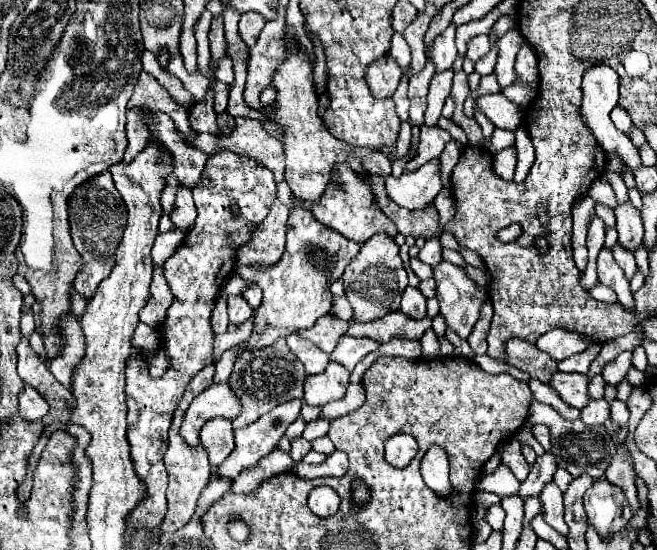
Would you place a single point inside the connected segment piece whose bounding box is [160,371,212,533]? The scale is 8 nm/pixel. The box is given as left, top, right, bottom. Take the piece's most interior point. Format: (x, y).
(188, 470)

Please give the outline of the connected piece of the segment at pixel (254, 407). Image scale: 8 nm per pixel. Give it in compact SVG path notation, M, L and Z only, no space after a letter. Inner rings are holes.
M280 337L274 345L268 345L264 349L248 351L248 357L250 359L246 363L238 363L238 361L234 363L234 371L228 379L230 389L234 391L236 397L240 397L240 403L242 403L242 413L232 419L234 429L246 427L254 423L258 417L262 417L264 413L268 413L270 409L274 409L276 405L292 401L292 399L302 399L304 395L304 389L302 389L302 383L306 379L304 365L288 349L284 337Z

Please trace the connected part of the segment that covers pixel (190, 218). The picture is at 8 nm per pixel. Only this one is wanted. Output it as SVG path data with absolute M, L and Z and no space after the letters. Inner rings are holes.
M180 187L178 195L176 195L176 209L170 215L170 219L182 231L188 231L194 225L196 207L194 207L194 201L192 201L192 191Z

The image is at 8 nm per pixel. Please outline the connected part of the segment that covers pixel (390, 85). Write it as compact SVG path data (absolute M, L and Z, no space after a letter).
M384 55L366 67L366 83L376 99L392 97L400 83L400 75L402 69L390 55Z

